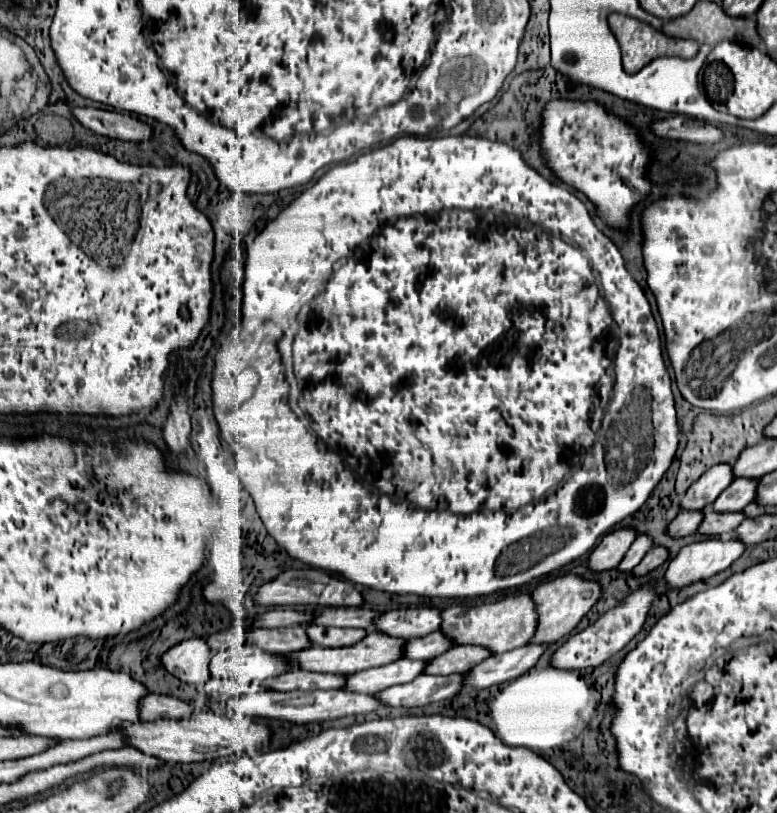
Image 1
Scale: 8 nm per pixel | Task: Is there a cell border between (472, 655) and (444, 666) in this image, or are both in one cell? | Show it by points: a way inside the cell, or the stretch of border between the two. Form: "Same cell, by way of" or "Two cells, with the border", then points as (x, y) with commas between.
Same cell, by way of (458, 664)

